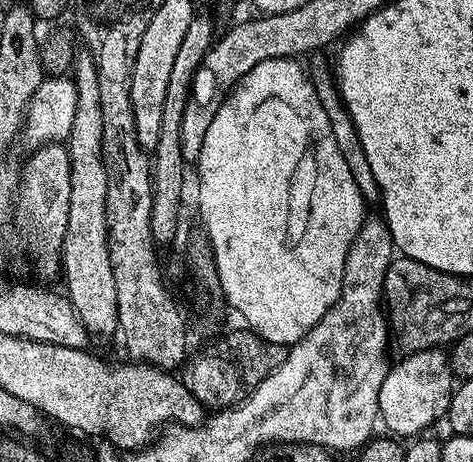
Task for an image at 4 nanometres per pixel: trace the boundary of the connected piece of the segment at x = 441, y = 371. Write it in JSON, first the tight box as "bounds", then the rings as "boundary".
{"bounds":[379,346,455,435],"boundary":[[[436,346],[431,349],[410,351],[404,355],[398,363],[390,365],[387,376],[383,380],[383,388],[379,388],[379,418],[380,421],[391,429],[394,435],[401,434],[418,435],[425,426],[435,421],[436,418],[444,419],[449,413],[449,402],[453,398],[455,389],[455,375],[449,361],[449,353],[446,349]]]}

